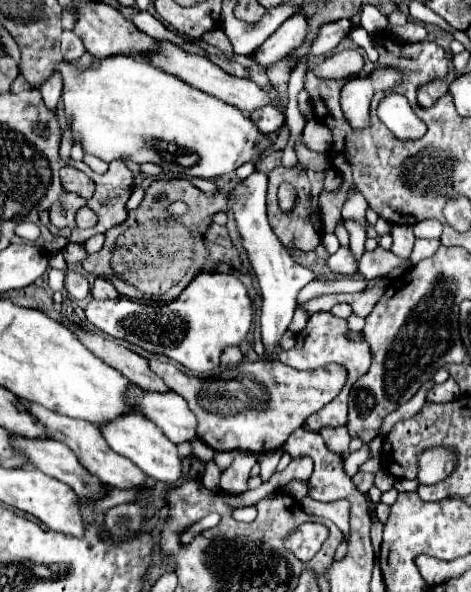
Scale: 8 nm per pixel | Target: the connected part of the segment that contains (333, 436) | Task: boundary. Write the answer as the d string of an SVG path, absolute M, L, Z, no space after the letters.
M336 427L336 429L322 429L320 431L324 443L328 445L328 449L332 449L334 453L348 453L348 443L350 443L350 435L346 431L346 427Z

